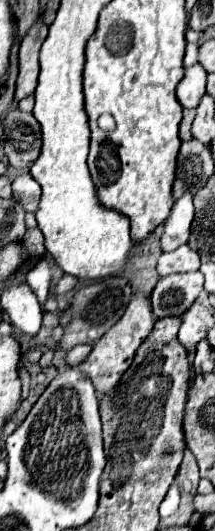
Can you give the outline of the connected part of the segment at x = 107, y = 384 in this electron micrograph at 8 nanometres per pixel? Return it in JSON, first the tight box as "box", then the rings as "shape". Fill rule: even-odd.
{"box":[80,291,156,395],"shape":[[[136,291],[132,295],[132,299],[130,299],[130,303],[128,303],[128,307],[124,311],[124,315],[120,317],[120,321],[106,331],[106,335],[92,347],[92,351],[84,359],[84,363],[80,363],[80,369],[92,379],[98,395],[108,395],[110,391],[116,389],[116,385],[120,383],[124,371],[132,365],[132,359],[136,355],[136,349],[150,335],[154,323],[156,323],[156,319],[152,315],[150,297],[146,297],[142,291]]]}

